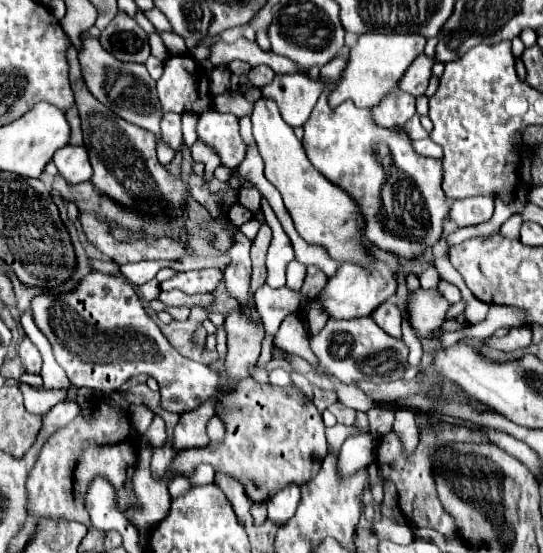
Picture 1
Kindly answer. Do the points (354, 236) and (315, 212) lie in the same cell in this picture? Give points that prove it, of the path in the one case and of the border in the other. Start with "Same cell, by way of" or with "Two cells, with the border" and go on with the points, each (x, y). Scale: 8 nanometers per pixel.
Same cell, by way of (334, 228)

